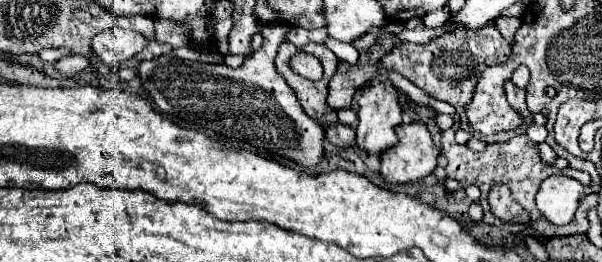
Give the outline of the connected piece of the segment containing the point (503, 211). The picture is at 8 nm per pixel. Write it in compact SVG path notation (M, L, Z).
M495 184L489 192L489 206L491 212L503 220L505 224L509 222L519 222L519 224L529 224L529 212L513 200L511 190L505 184Z

